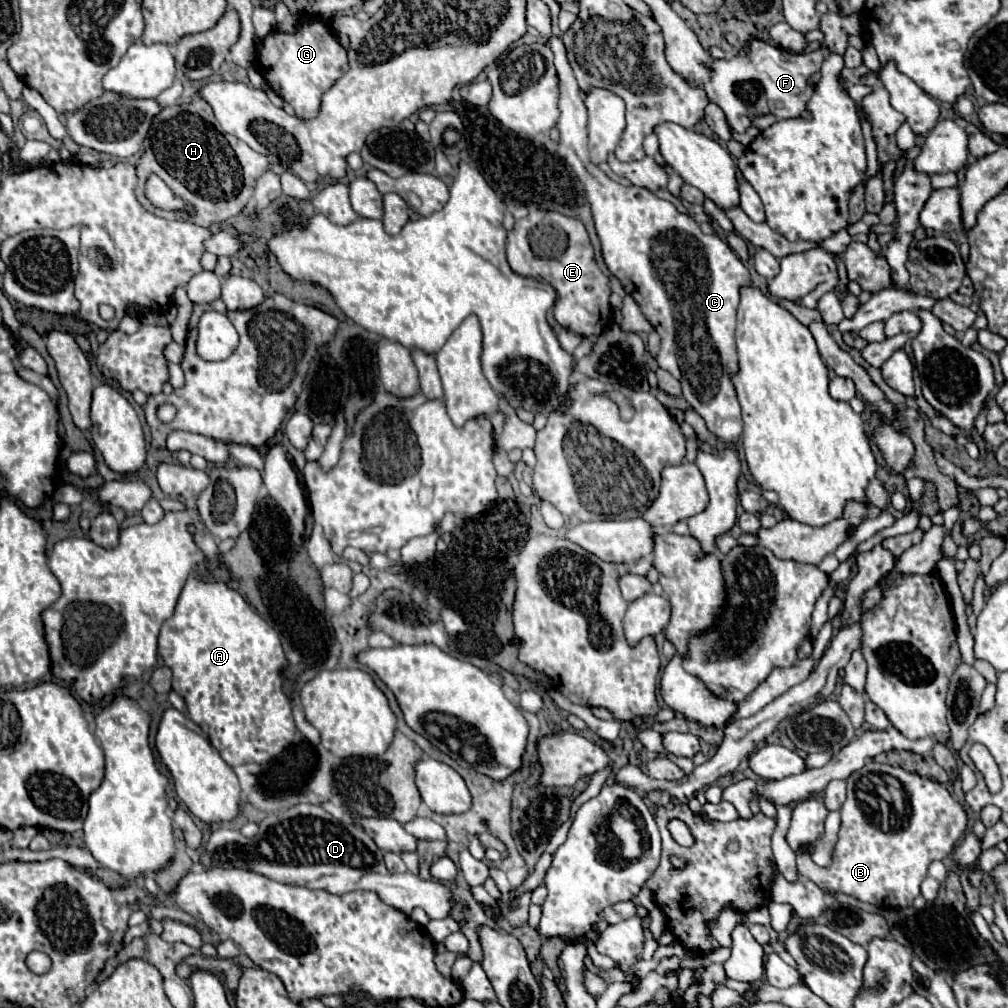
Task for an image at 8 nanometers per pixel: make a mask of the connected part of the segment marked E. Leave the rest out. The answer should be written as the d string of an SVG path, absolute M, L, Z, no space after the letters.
M532 212L526 218L516 220L512 232L514 234L508 232L506 248L510 268L522 276L542 276L554 286L558 292L554 318L560 326L580 336L598 336L612 322L612 308L608 304L610 288L608 278L600 272L594 260L594 250L584 224L564 214Z

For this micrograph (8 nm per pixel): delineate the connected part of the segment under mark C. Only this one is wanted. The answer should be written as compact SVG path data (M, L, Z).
M550 34L548 46L554 52L554 66L558 72L558 108L560 108L560 140L558 140L558 154L560 158L572 166L576 176L582 180L588 202L592 206L596 234L602 246L602 258L608 270L622 282L624 290L636 300L642 314L648 322L656 328L662 338L660 352L656 356L658 366L668 370L674 378L682 384L682 396L686 402L704 418L708 430L726 444L738 442L744 422L740 414L740 402L736 398L736 390L732 386L732 376L738 372L738 358L736 358L736 310L740 302L740 288L752 284L750 270L740 262L740 258L732 252L728 244L724 244L716 234L706 236L700 226L684 212L678 212L672 202L666 202L654 196L646 188L638 186L622 186L610 180L598 166L594 166L588 158L588 130L586 130L586 106L582 100L582 92L576 84L574 72L566 58L566 48L562 38Z

